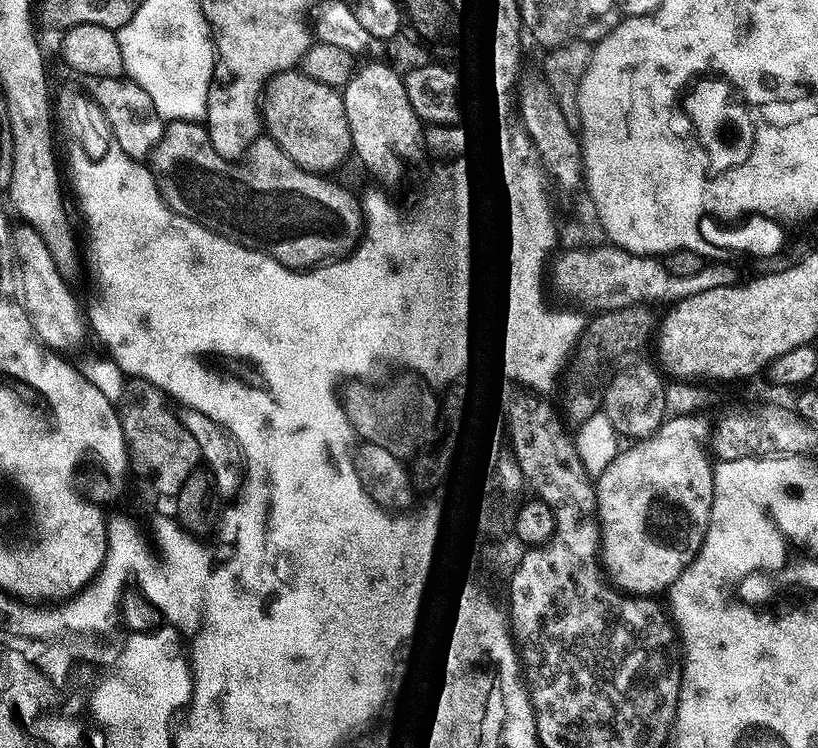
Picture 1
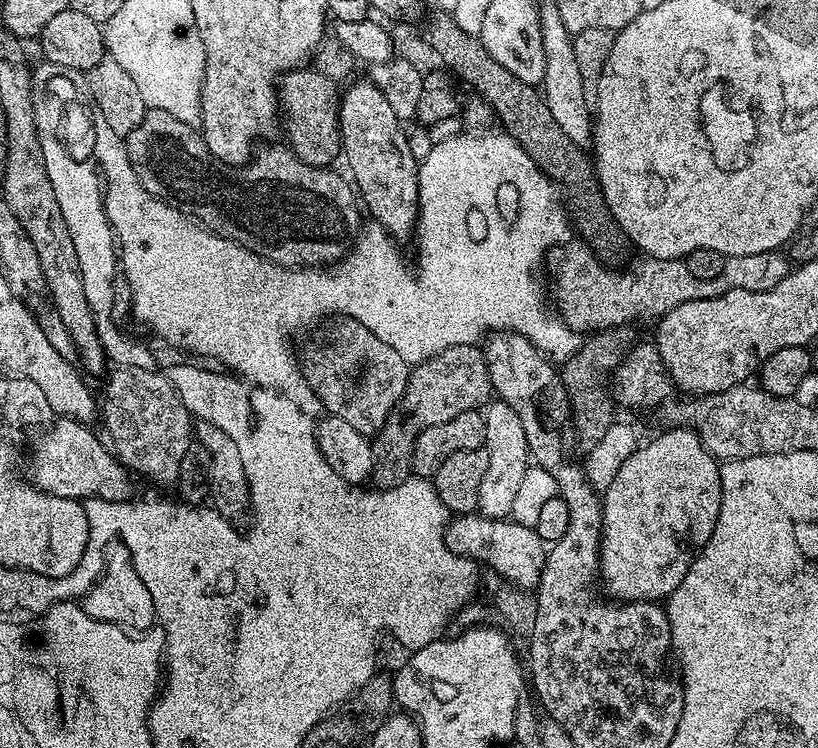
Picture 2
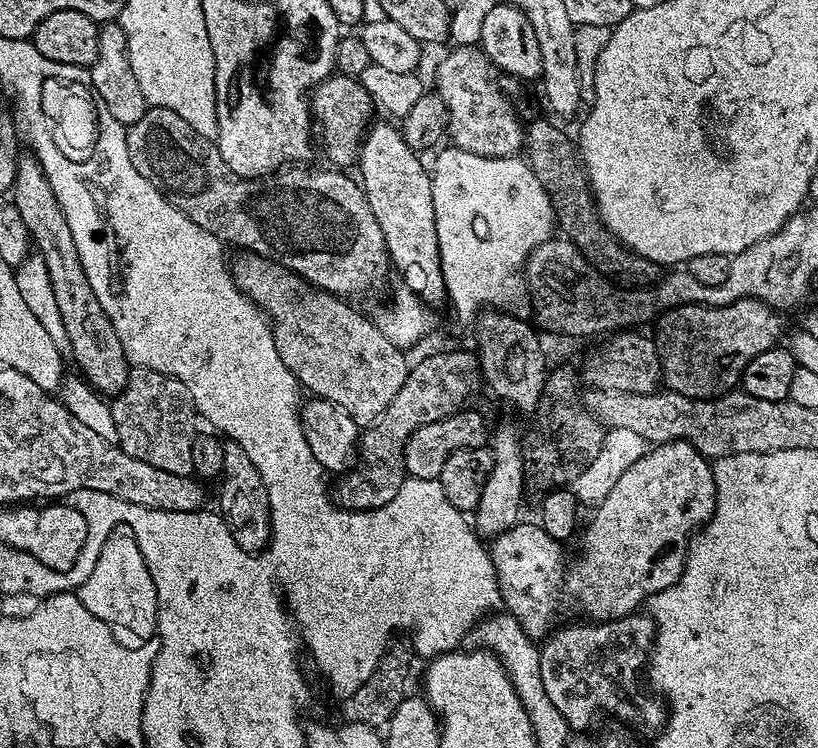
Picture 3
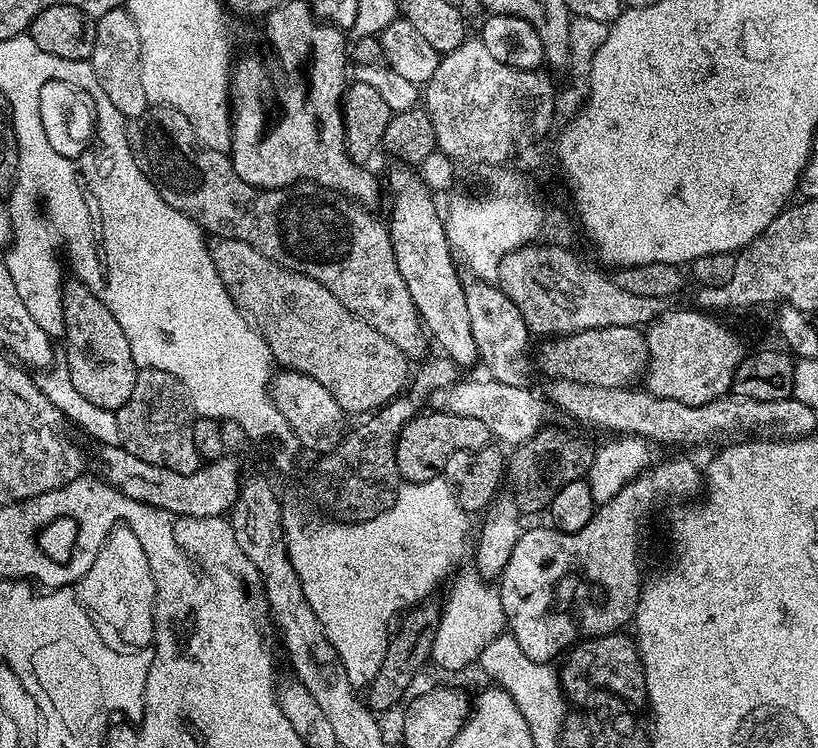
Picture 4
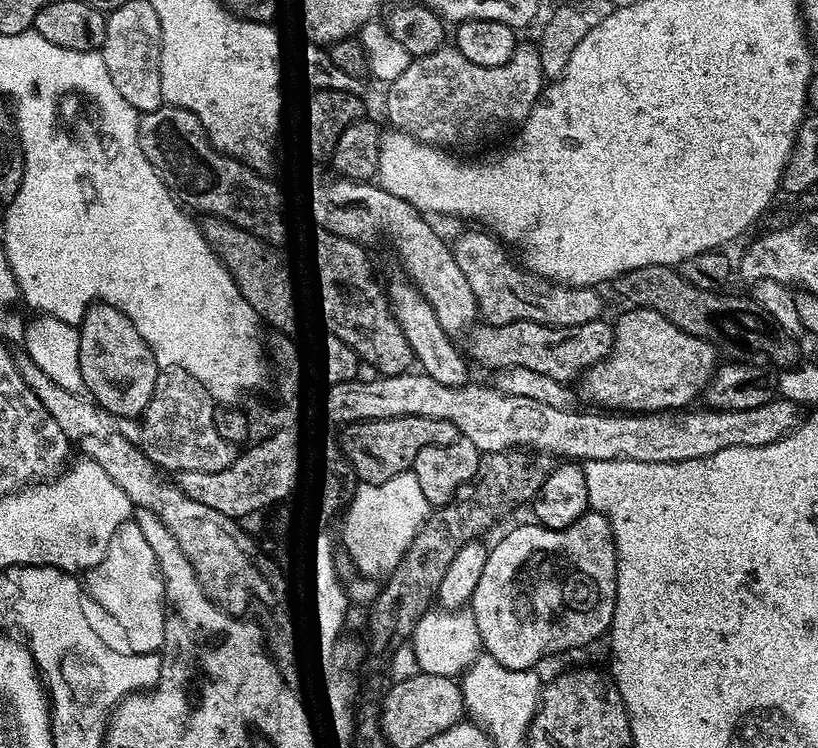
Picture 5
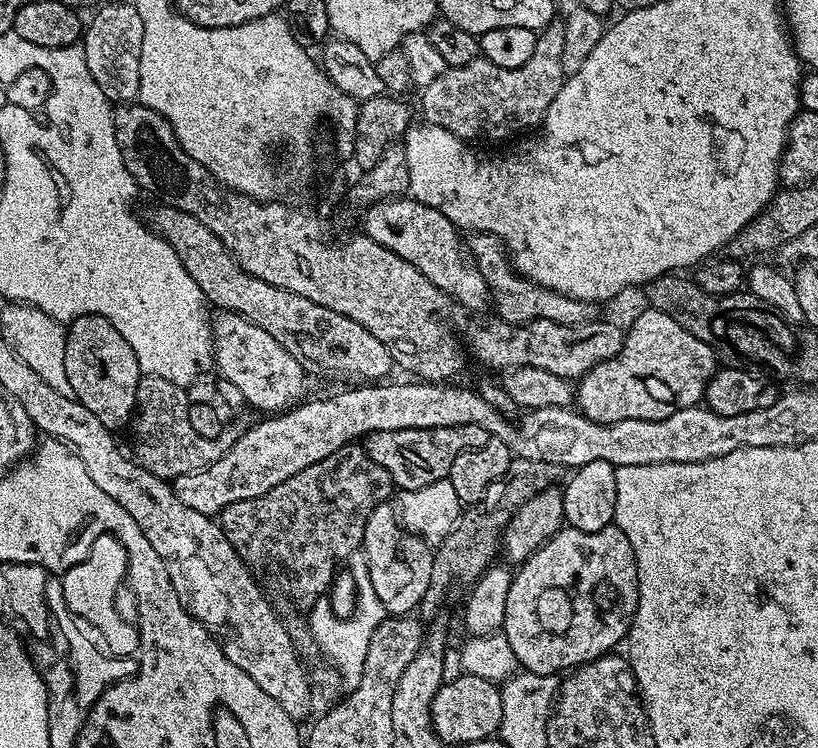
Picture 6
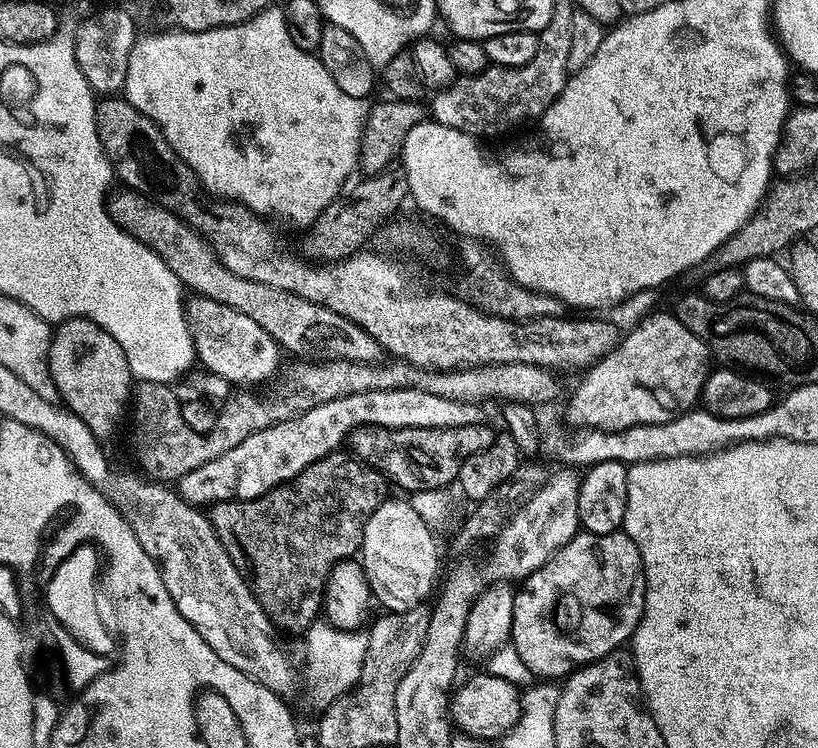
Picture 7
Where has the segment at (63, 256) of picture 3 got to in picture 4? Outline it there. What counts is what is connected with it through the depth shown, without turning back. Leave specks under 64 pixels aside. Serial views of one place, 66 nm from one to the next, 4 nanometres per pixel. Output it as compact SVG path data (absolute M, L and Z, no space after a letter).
M65 279L60 294L60 316L68 345L64 352L69 366L70 379L83 397L95 406L115 412L130 398L138 371L130 354L130 342L118 326L118 318L80 280Z

